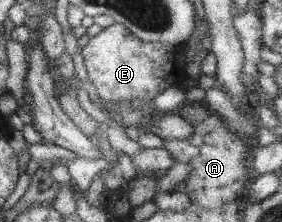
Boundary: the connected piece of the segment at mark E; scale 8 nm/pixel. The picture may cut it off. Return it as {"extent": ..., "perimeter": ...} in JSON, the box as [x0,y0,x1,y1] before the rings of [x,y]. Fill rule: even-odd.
{"extent":[81,23,188,128],"perimeter":[[[114,23],[92,37],[82,47],[81,54],[98,96],[102,100],[120,102],[103,109],[108,120],[114,120],[124,128],[141,127],[151,118],[158,118],[162,112],[147,101],[154,99],[166,87],[181,86],[182,80],[188,79],[184,71],[188,65],[184,45],[144,42],[120,23]]]}

